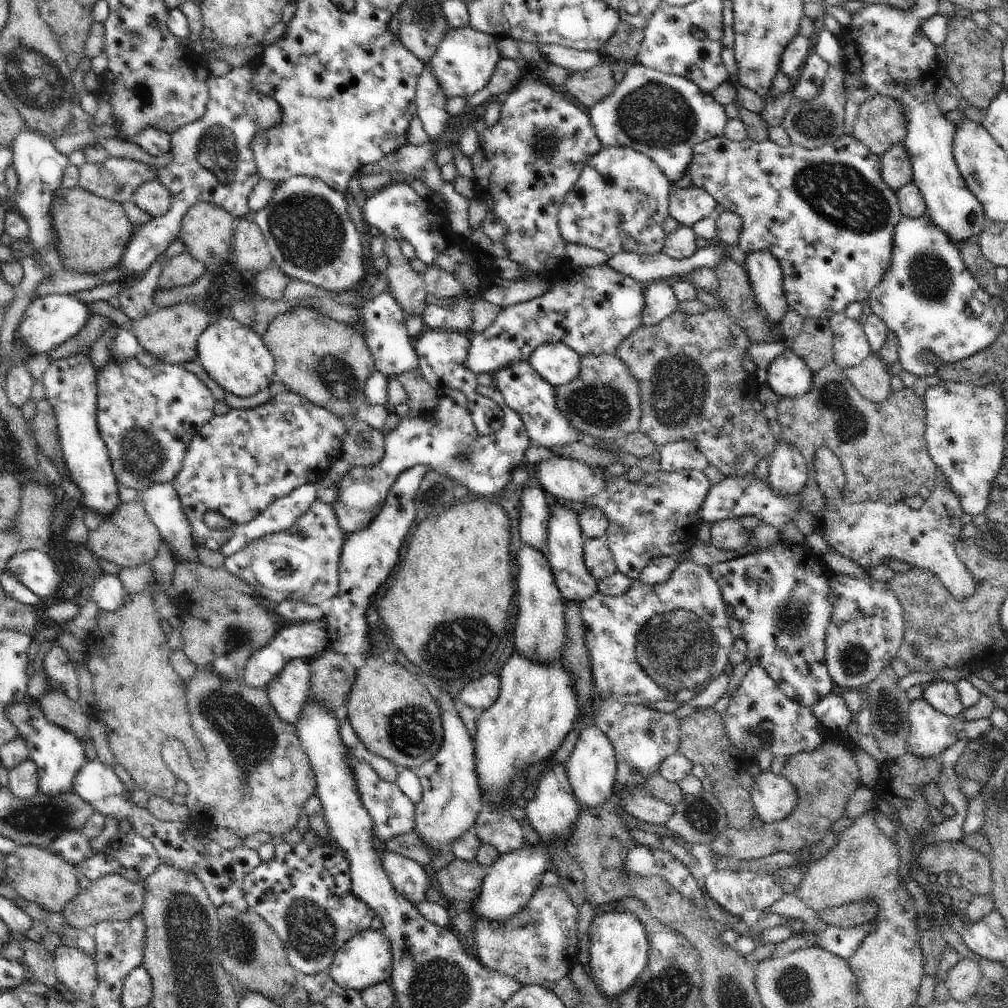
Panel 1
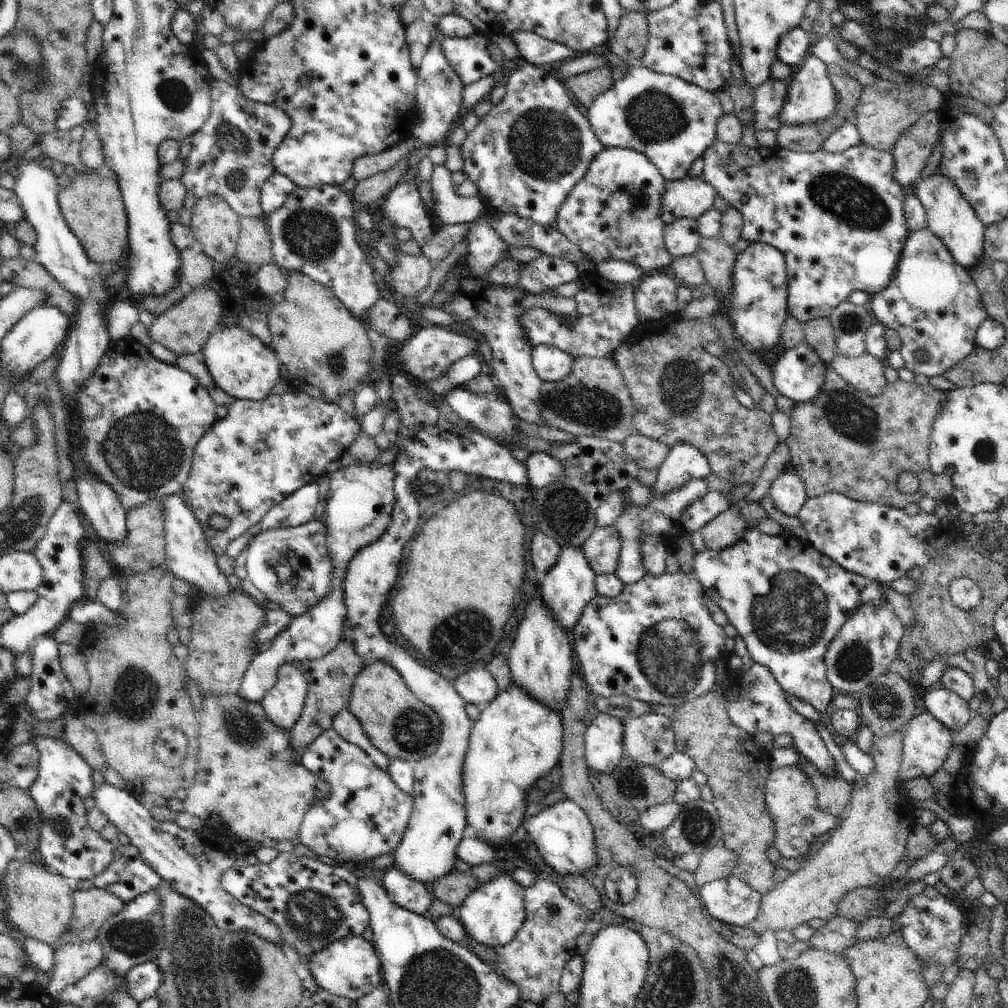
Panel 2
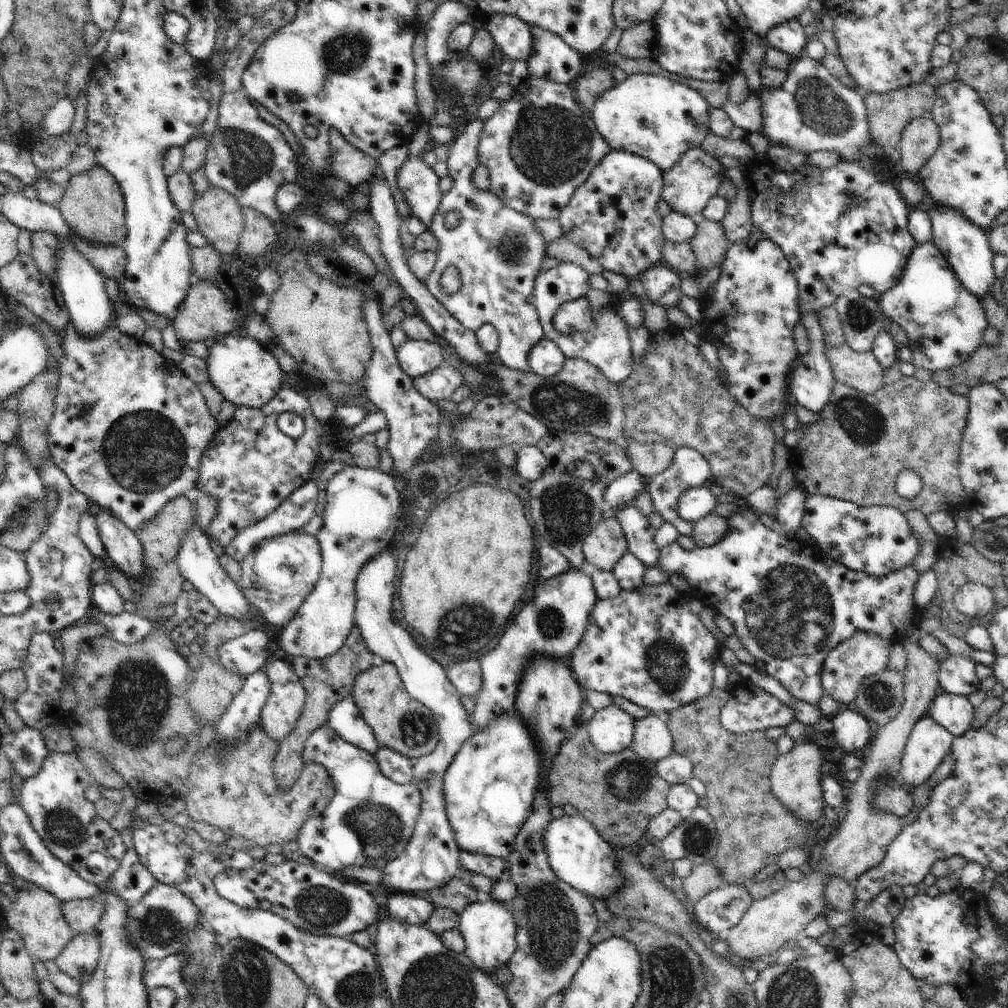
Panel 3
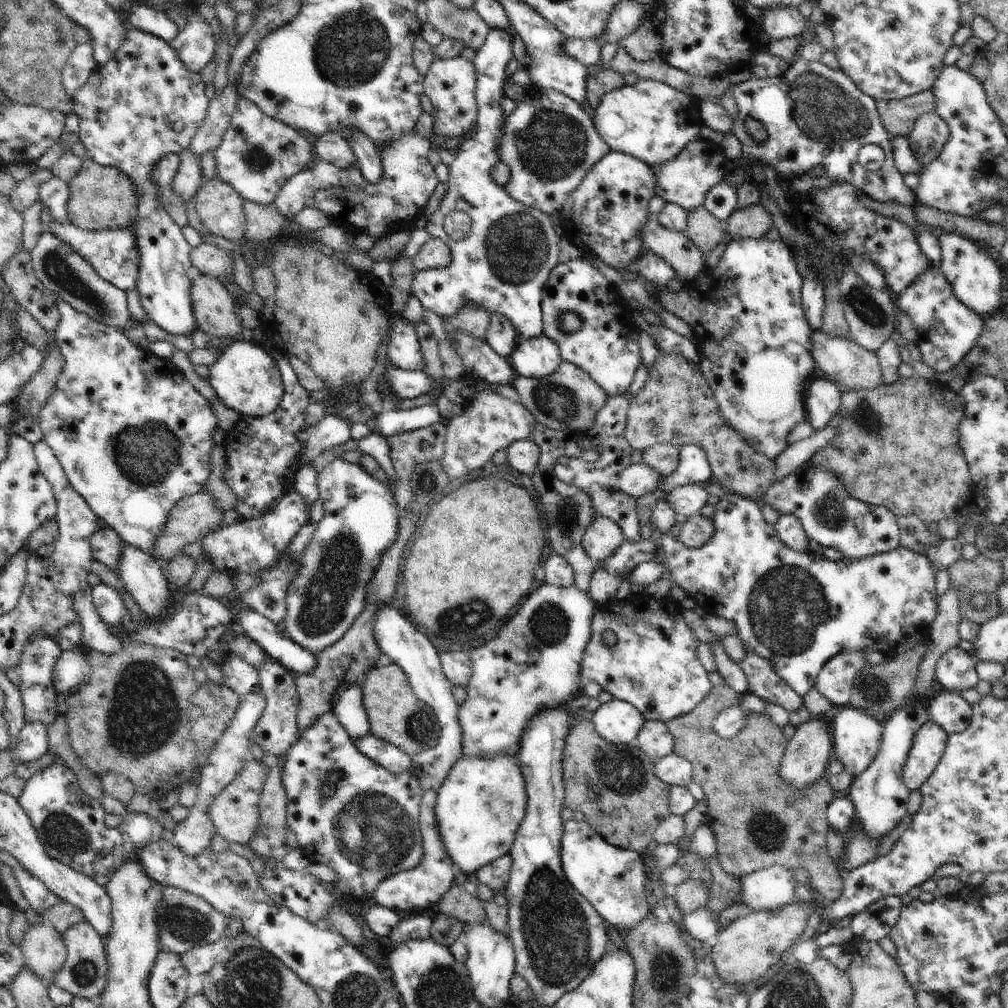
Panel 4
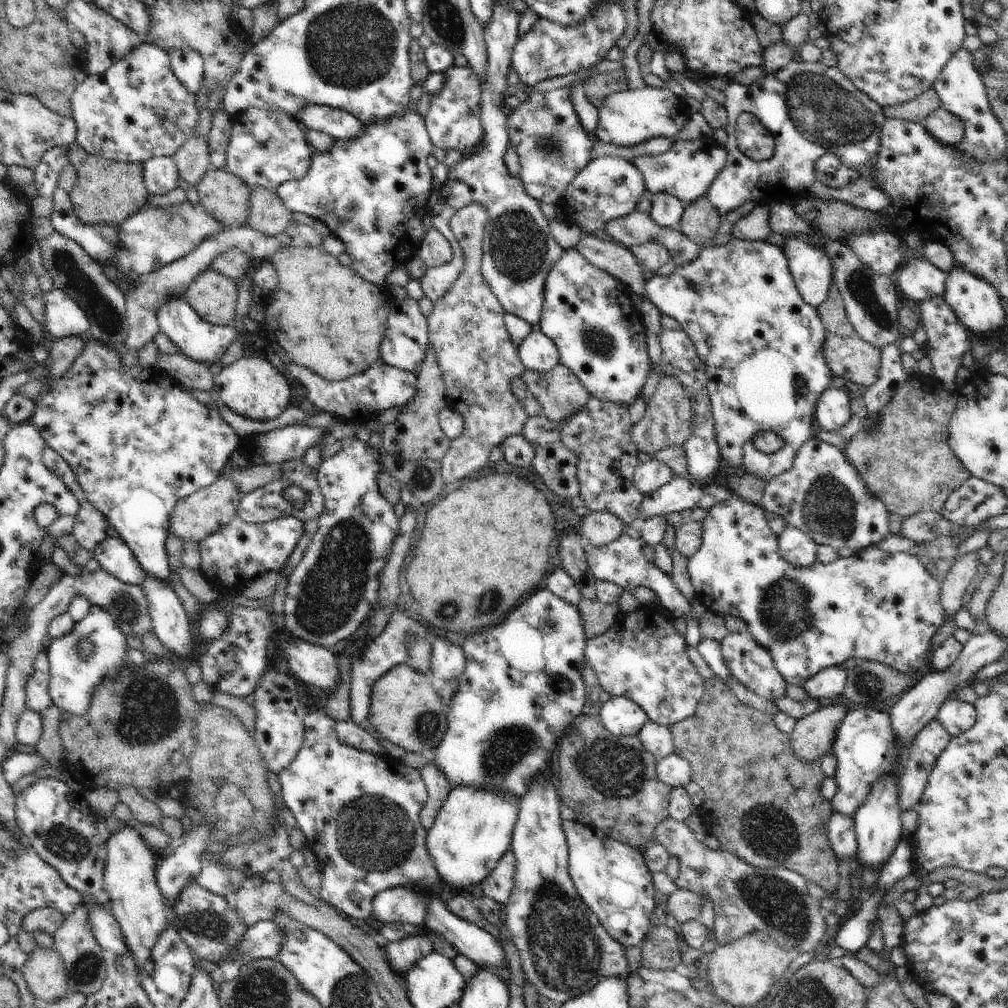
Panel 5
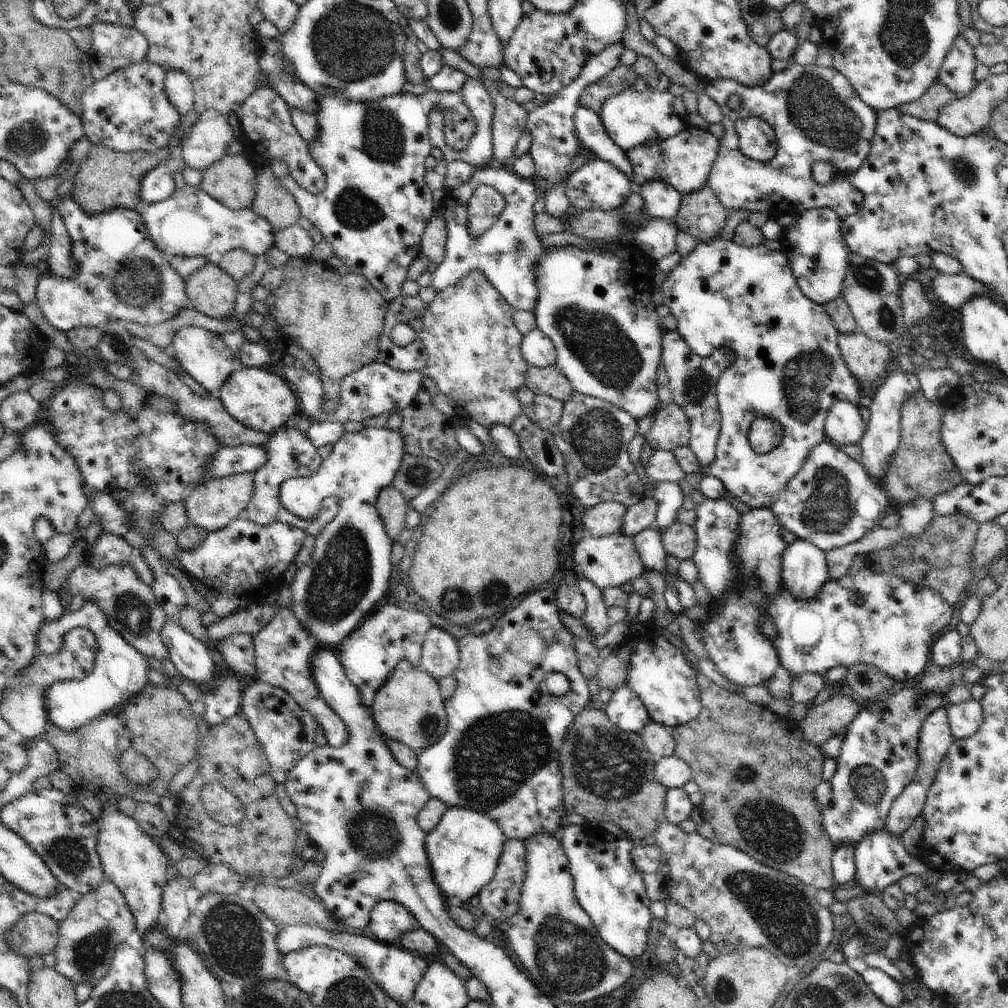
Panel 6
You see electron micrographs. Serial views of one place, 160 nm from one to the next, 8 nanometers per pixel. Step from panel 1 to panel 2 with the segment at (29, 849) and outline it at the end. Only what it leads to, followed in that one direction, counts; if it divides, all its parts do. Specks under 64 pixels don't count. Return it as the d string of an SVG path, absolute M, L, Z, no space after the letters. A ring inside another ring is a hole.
M12 859L5 870L2 883L8 888L8 909L5 921L22 938L30 937L40 942L55 945L68 928L74 901L74 892L65 881L65 876L49 871L47 866Z

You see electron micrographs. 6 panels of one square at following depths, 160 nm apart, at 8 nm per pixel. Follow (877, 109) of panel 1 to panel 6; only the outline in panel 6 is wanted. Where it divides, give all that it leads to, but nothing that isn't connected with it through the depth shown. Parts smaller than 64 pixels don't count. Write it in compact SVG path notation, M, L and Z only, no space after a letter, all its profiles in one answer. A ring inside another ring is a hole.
M940 81L934 84L914 102L903 104L898 108L904 113L922 120L935 121L939 117L940 111L949 102L958 99L959 96L953 90L947 89Z

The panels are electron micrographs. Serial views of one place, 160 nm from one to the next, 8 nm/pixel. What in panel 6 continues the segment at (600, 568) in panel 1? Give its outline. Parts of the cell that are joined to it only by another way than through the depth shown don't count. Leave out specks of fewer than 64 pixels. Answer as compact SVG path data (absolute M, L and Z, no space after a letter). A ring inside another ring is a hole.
M602 501L585 510L582 524L591 536L608 536L621 530L627 510L624 503Z

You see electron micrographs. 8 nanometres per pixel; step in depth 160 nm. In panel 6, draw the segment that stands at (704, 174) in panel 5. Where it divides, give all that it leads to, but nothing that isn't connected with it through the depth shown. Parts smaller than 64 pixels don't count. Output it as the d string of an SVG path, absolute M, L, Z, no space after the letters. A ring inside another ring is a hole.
M688 125L670 138L657 141L653 145L637 146L625 153L634 169L632 182L636 188L651 180L662 179L685 195L706 186L719 148L720 141L708 129Z

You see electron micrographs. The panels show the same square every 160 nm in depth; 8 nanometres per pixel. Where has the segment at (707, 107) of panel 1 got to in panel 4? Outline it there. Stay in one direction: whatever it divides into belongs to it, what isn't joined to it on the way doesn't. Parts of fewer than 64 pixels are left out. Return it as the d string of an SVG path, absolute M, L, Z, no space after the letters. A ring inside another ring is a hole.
M642 79L637 84L624 85L621 89L610 91L590 112L598 134L611 151L635 156L653 168L660 165L662 161L673 159L689 142L698 139L698 131L704 125L700 106L695 98L654 79Z

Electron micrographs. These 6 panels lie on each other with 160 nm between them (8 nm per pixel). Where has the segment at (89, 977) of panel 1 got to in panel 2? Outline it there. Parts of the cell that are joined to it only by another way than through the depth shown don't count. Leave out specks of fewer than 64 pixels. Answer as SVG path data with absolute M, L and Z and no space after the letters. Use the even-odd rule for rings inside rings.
M98 939L79 943L66 943L55 948L55 969L47 993L54 1000L66 986L78 982L91 973L103 958L103 948Z

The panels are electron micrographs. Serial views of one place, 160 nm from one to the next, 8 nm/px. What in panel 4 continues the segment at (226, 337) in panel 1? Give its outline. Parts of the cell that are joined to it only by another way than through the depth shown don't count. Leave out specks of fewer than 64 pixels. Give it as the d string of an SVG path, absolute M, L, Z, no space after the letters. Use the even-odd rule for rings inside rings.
M235 341L228 345L228 348L215 360L213 365L210 365L208 382L216 391L217 398L228 408L232 408L249 417L263 417L277 409L284 394L283 380L277 362L270 356L270 353L262 348L261 345L256 345L246 341Z

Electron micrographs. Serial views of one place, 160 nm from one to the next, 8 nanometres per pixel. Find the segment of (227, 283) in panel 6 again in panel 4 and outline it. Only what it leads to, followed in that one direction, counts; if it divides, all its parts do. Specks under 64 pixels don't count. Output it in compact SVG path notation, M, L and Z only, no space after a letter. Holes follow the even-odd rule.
M198 275L191 284L191 301L197 328L214 335L218 341L223 341L228 336L241 332L241 318L238 308L234 304L232 295L228 293L226 286L217 278L210 275Z

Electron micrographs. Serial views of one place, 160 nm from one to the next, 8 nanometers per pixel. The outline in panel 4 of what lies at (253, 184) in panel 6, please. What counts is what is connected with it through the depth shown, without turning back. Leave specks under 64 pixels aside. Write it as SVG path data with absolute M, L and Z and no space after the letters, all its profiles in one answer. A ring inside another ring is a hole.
M215 175L204 180L193 199L201 224L206 226L211 234L234 242L245 239L245 200L232 185Z

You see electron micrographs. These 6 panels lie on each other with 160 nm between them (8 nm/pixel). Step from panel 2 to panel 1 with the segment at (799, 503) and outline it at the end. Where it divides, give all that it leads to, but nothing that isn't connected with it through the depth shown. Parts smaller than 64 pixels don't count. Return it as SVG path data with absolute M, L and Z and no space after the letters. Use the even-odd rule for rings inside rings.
M781 441L768 458L768 486L781 497L796 497L807 480L807 466L800 451Z

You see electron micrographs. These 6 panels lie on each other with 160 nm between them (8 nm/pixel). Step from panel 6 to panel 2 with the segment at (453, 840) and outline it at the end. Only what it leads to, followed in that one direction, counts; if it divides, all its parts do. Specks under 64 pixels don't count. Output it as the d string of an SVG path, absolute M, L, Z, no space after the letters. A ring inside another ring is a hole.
M513 682L507 691L499 692L480 718L473 724L467 753L463 760L462 790L467 824L476 830L476 838L492 848L502 844L520 828L525 817L528 793L539 778L549 773L561 760L564 727L561 714L535 701Z

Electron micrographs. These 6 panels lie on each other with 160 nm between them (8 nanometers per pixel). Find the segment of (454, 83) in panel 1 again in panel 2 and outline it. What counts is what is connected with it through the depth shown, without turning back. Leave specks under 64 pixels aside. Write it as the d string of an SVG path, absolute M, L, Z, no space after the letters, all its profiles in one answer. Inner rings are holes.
M478 32L468 38L446 37L442 41L447 61L465 85L474 84L480 78L501 70L501 64L494 61L488 53L488 41L489 38Z

